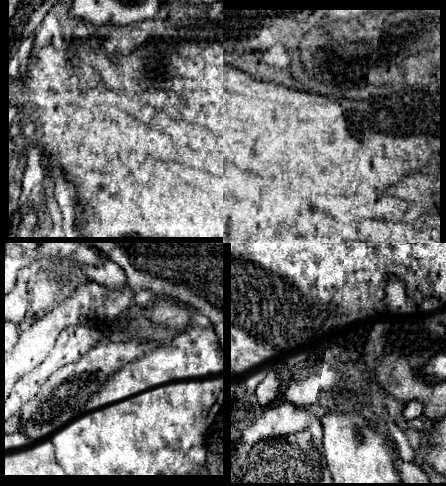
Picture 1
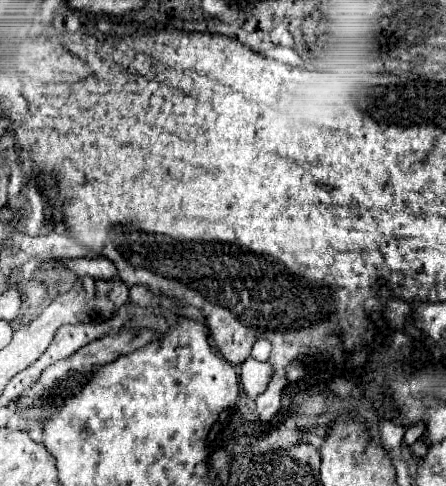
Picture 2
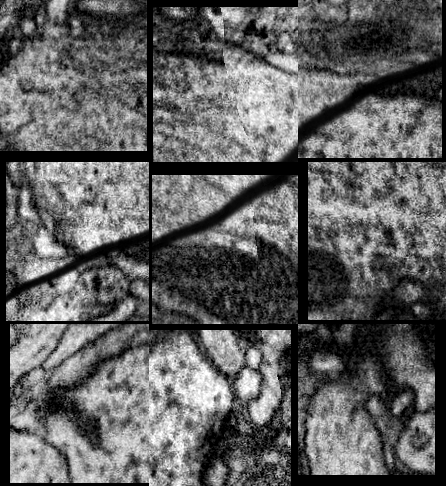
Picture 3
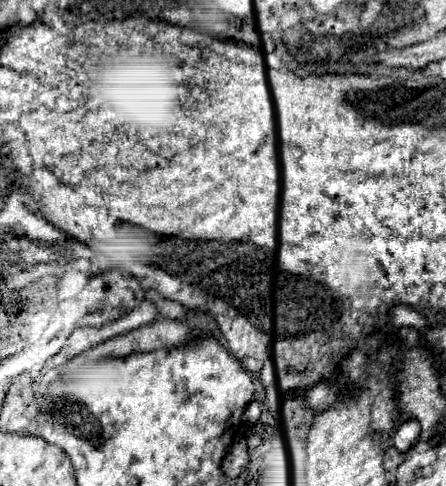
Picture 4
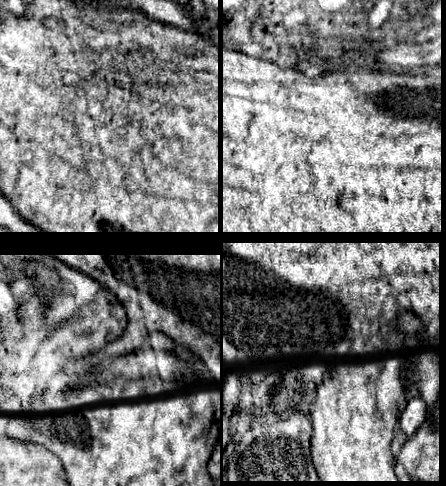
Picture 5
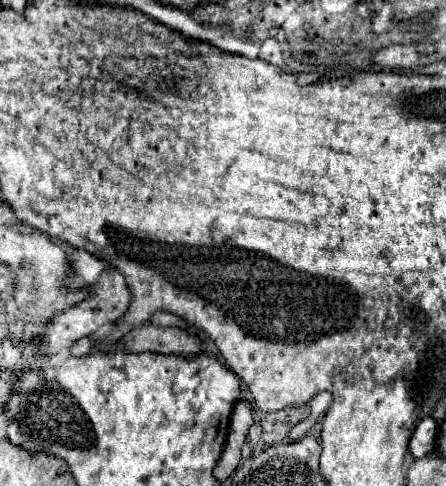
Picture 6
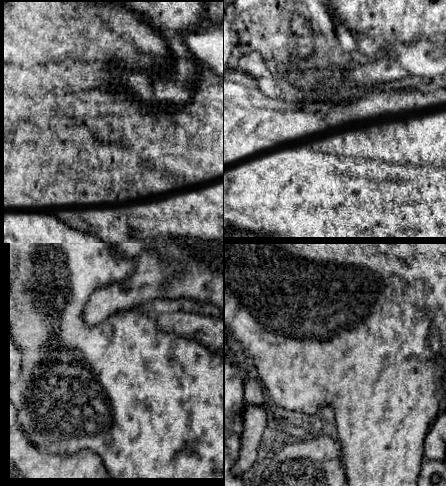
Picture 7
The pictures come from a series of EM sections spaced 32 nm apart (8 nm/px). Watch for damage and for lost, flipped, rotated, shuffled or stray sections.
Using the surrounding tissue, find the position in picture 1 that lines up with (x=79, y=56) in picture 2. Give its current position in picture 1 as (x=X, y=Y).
(x=88, y=63)

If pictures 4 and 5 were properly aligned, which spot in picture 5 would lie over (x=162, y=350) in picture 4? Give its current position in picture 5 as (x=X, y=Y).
(x=148, y=380)

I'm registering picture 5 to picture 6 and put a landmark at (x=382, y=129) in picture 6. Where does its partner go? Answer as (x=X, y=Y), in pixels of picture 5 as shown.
(x=378, y=126)

